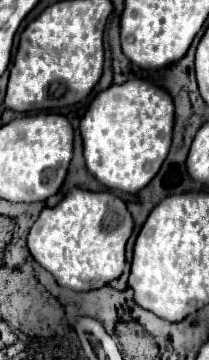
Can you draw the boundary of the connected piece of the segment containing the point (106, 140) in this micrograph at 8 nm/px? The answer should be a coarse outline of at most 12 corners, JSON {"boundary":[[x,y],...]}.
{"boundary":[[107,87],[81,121],[89,173],[141,191],[169,153],[173,101]]}

